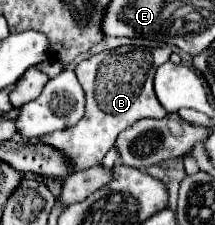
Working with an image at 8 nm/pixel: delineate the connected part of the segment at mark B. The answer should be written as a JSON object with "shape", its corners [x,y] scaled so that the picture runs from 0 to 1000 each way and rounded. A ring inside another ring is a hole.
{"shape":[[[558,209],[381,262],[353,289],[353,342],[400,413],[400,502],[344,564],[186,609],[186,636],[288,671],[298,698],[316,698],[307,724],[335,760],[391,760],[456,733],[474,698],[530,653],[558,582],[670,520],[753,529],[781,511],[726,440],[707,351],[726,307],[791,262],[791,236],[800,227],[781,209]]]}

